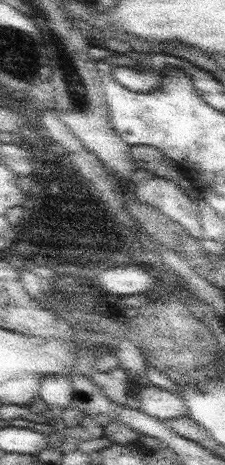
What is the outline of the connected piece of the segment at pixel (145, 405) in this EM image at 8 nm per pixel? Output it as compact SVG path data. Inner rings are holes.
M146 387L140 395L140 409L160 420L176 419L187 415L188 407L186 401L181 397L160 389L160 387Z

